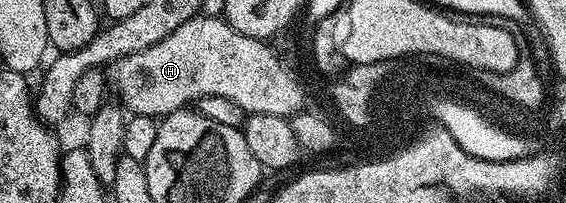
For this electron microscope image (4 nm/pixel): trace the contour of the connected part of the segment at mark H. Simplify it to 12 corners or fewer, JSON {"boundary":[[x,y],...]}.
{"boundary":[[199,16],[117,63],[121,103],[161,119],[204,96],[301,111],[263,39]]}

